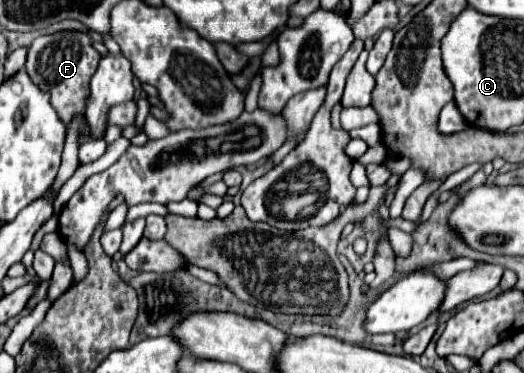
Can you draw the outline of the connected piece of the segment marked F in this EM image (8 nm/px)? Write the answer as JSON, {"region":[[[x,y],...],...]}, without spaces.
{"region":[[[63,31],[55,35],[37,37],[29,51],[25,71],[31,81],[45,93],[51,93],[51,105],[59,113],[59,119],[69,125],[75,115],[85,115],[87,97],[89,97],[89,81],[91,73],[95,73],[95,65],[99,63],[99,53],[91,47],[91,37],[87,33]]]}

